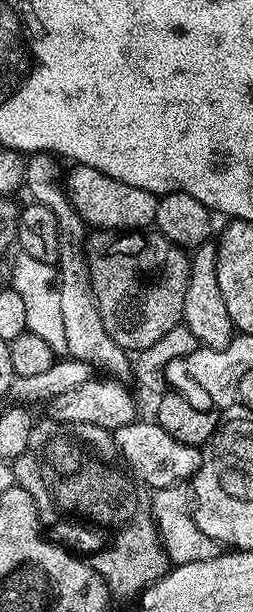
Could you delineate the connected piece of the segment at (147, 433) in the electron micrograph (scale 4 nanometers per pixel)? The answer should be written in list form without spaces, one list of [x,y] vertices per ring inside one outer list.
[[[137,420],[113,431],[113,442],[129,471],[145,486],[157,490],[189,481],[201,464],[201,449],[176,441],[155,421]]]

